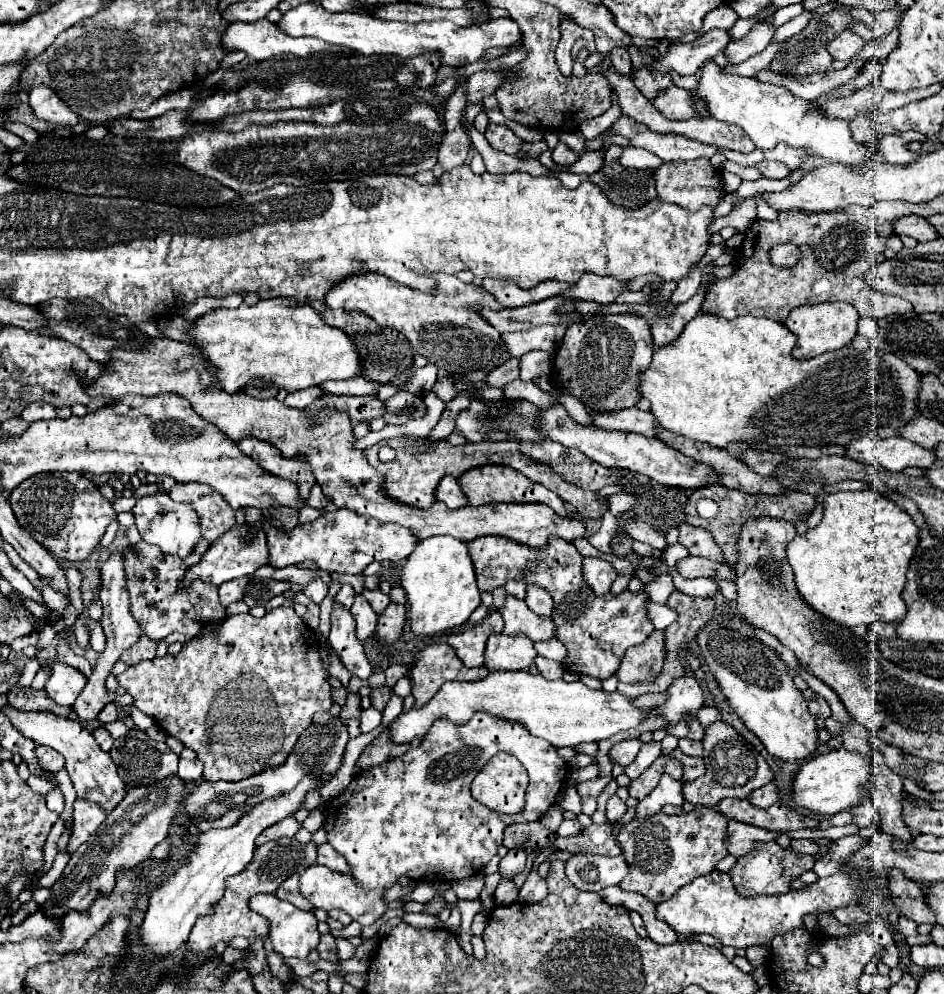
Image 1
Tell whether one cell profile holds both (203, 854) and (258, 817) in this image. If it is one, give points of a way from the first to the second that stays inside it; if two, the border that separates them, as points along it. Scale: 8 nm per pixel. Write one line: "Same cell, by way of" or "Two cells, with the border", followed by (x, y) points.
Same cell, by way of (231, 836)

